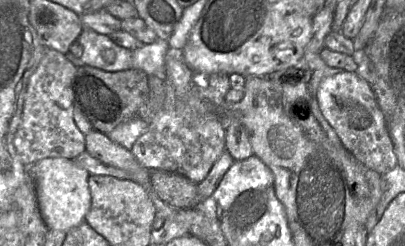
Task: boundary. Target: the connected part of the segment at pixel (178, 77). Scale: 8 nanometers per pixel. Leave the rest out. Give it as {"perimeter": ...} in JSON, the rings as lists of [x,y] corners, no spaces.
{"perimeter":[[[169,48],[166,54],[166,98],[163,109],[149,120],[149,129],[137,139],[131,152],[140,164],[150,171],[175,172],[198,184],[206,178],[225,150],[226,131],[222,123],[196,95],[194,72],[184,61],[182,51]]]}

